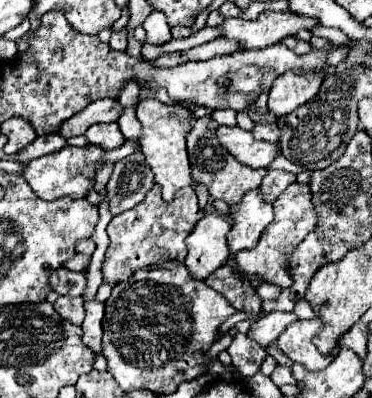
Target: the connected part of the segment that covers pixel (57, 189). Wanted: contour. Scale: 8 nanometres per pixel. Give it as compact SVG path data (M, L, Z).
M128 140L122 146L118 146L116 150L104 150L104 148L98 148L94 144L88 144L88 146L64 146L62 150L54 152L54 154L46 154L46 156L40 156L34 162L30 162L26 166L26 170L22 172L22 176L32 186L36 196L40 196L42 200L56 200L56 198L62 198L62 196L86 198L88 190L94 186L96 174L106 164L116 164L122 158L130 156L132 152L134 152L134 144L128 142Z

